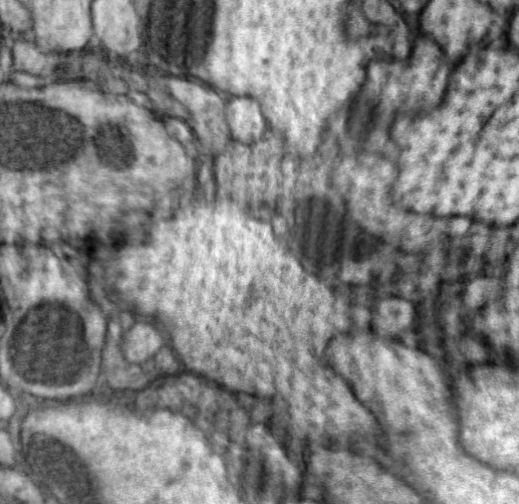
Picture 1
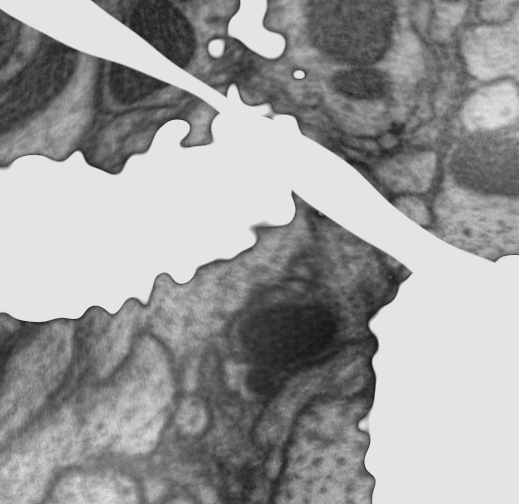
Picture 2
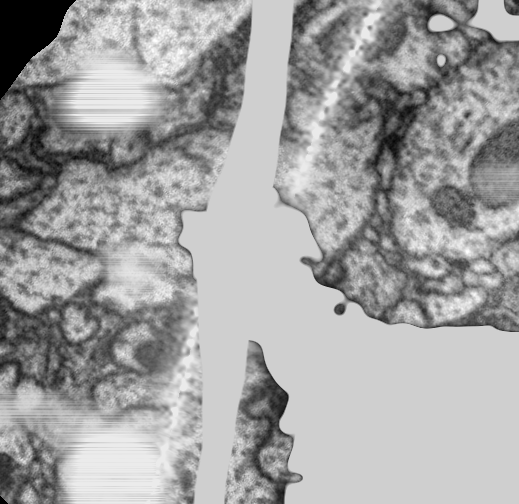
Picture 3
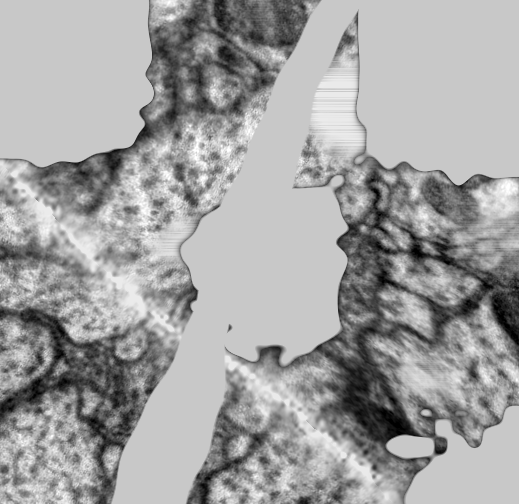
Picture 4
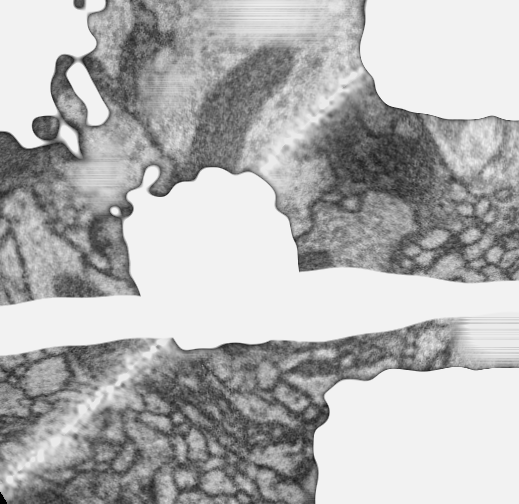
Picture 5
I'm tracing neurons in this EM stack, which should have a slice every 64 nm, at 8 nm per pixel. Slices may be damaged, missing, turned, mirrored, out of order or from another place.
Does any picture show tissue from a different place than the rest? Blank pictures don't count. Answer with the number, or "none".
5

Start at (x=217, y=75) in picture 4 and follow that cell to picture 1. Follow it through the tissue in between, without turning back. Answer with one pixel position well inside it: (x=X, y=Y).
(x=142, y=342)

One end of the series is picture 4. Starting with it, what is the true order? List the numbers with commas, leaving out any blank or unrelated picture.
4, 2, 1, 3

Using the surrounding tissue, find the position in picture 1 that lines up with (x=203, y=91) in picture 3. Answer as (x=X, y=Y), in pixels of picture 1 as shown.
(x=165, y=395)

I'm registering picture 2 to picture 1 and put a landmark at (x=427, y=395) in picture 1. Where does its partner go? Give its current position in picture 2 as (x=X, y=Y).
(x=115, y=447)

